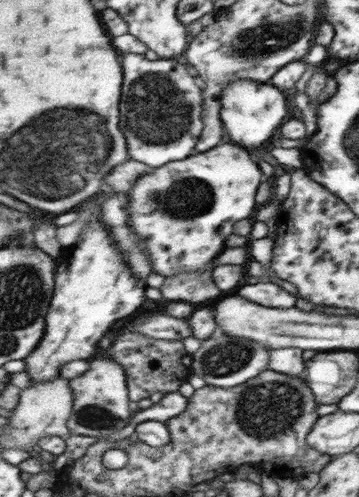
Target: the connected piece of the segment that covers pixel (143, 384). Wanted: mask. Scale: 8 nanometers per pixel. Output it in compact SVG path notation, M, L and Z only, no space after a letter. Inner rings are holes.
M121 332L103 354L115 360L115 364L122 365L127 376L129 399L133 402L149 398L153 392L175 392L180 384L187 382L190 374L191 355L185 352L180 341L156 340L133 332Z

